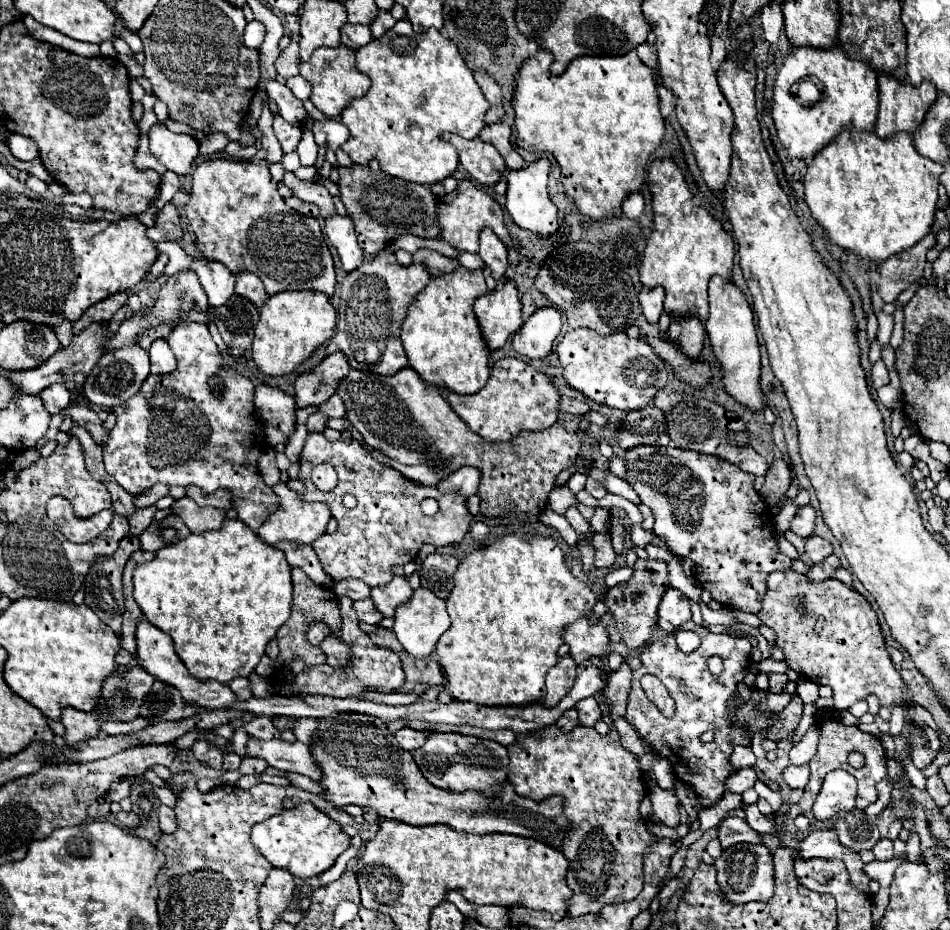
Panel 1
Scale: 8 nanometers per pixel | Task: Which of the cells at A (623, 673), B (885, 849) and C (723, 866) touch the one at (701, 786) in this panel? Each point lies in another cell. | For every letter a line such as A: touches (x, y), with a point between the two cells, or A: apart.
A: touches (628, 693)
B: apart
C: apart

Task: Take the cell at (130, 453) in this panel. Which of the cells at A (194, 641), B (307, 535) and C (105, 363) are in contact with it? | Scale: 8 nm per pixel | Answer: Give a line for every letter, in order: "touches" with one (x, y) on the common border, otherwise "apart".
A: touches (247, 525)
B: touches (274, 511)
C: touches (132, 395)

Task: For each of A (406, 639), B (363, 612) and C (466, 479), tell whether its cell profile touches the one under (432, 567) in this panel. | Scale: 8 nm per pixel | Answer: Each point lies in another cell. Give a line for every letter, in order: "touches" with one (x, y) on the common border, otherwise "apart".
A: touches (433, 593)
B: apart
C: apart

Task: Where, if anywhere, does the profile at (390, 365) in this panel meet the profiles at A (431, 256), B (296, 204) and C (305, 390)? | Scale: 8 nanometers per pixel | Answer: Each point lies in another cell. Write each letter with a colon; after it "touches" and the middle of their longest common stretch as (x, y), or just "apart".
A: touches (423, 266)
B: apart
C: touches (343, 355)

